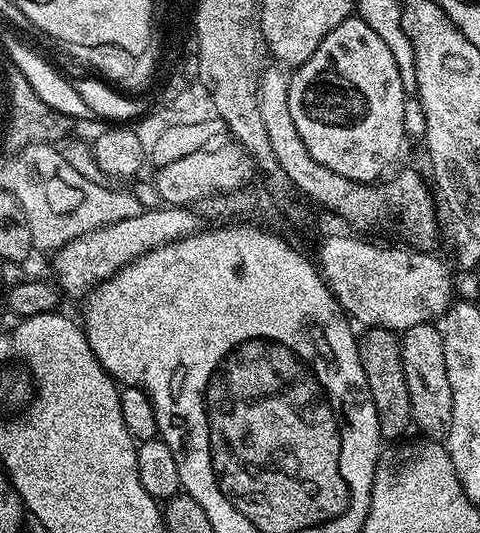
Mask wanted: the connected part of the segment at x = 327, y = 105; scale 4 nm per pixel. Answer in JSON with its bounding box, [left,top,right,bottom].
[289,17,409,182]

